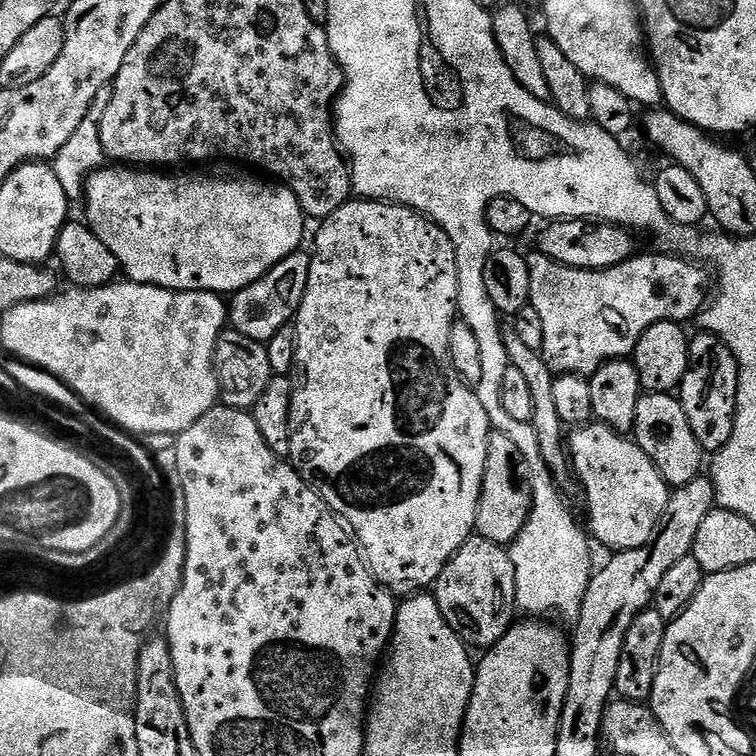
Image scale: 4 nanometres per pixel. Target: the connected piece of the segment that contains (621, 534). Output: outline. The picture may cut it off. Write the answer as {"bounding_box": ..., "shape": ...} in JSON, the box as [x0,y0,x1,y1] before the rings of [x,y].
{"bounding_box":[566,422,670,553],"shape":[[[589,422],[587,424],[583,424],[580,428],[575,429],[575,431],[567,437],[566,447],[570,457],[571,471],[574,473],[574,476],[576,472],[577,478],[580,479],[580,488],[584,491],[584,504],[588,507],[588,524],[586,520],[586,528],[590,533],[591,539],[595,541],[597,545],[600,543],[604,548],[612,548],[608,550],[611,550],[613,553],[634,550],[638,546],[646,546],[646,542],[653,540],[653,538],[656,537],[656,527],[658,526],[658,522],[662,518],[662,514],[668,505],[670,485],[668,485],[668,483],[666,483],[666,481],[662,478],[662,474],[658,470],[658,466],[654,466],[654,462],[650,462],[650,458],[646,455],[646,453],[644,453],[643,450],[637,446],[635,439],[629,438],[625,435],[625,433],[616,432],[613,428],[606,426],[605,424],[599,422]]]}

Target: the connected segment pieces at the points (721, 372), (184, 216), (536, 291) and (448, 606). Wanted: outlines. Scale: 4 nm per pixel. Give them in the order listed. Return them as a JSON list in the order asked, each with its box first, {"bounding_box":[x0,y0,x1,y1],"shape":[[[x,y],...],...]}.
[{"bounding_box":[678,330,738,454],"shape":[[[707,330],[699,334],[701,336],[691,337],[688,346],[688,369],[680,383],[678,399],[686,410],[686,418],[690,418],[690,430],[694,430],[694,438],[698,438],[700,447],[705,453],[715,454],[730,442],[730,434],[734,430],[738,362],[717,336]]]},{"bounding_box":[82,166,306,294],"shape":[[[105,166],[99,168],[97,172],[93,172],[91,178],[88,179],[88,184],[84,188],[84,199],[82,201],[82,207],[88,211],[86,223],[94,234],[98,234],[98,238],[102,238],[102,242],[106,242],[110,254],[114,254],[114,258],[118,258],[123,275],[131,283],[158,286],[171,292],[235,294],[246,286],[258,282],[258,278],[265,276],[271,268],[278,266],[278,262],[282,262],[290,253],[297,251],[303,245],[300,243],[304,240],[304,223],[306,223],[306,217],[300,208],[296,195],[284,184],[273,182],[268,178],[261,178],[259,175],[253,174],[248,170],[240,170],[244,172],[236,172],[233,176],[223,176],[220,172],[184,171],[188,170],[177,171],[180,172],[177,176],[163,176],[160,173],[163,171],[145,170],[140,166]]]},{"bounding_box":[527,250,710,376],"shape":[[[539,250],[527,253],[530,266],[530,306],[538,310],[538,315],[542,318],[542,355],[553,373],[593,376],[606,362],[631,357],[638,346],[638,338],[642,338],[642,334],[646,334],[650,326],[667,320],[684,324],[699,317],[710,296],[709,269],[683,256],[663,255],[637,254],[618,266],[595,272],[559,264]]]},{"bounding_box":[434,534,516,649],"shape":[[[473,534],[458,554],[446,562],[434,585],[434,595],[438,610],[442,610],[442,618],[450,622],[460,640],[473,649],[493,648],[514,623],[512,612],[516,608],[516,579],[511,551],[505,545]]]}]

